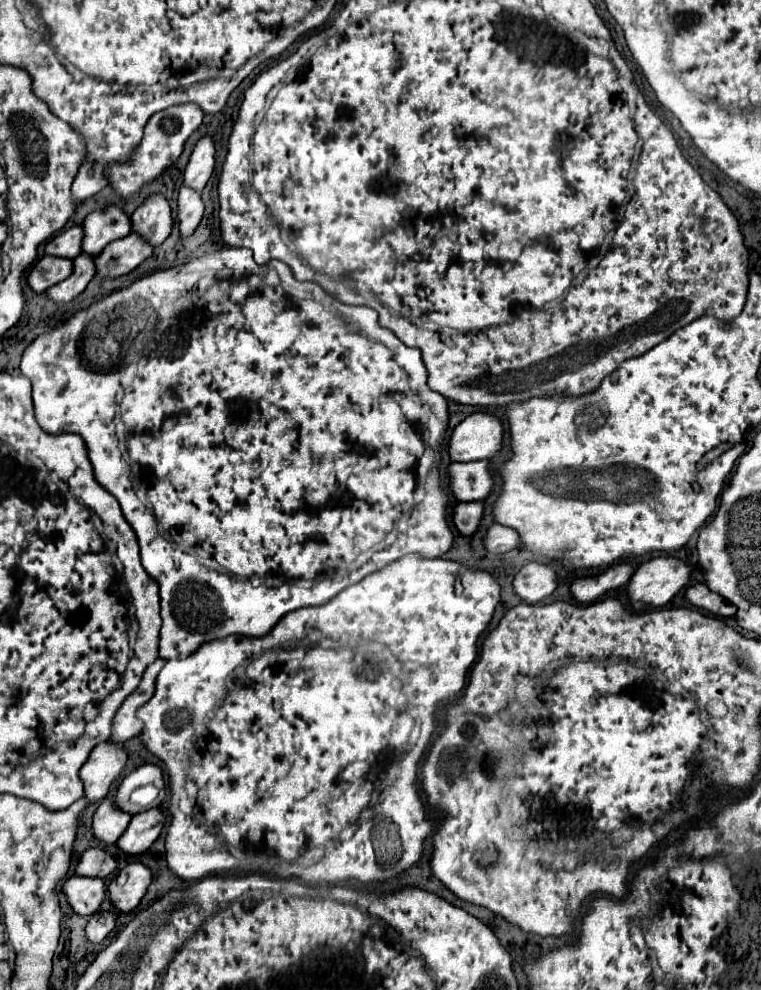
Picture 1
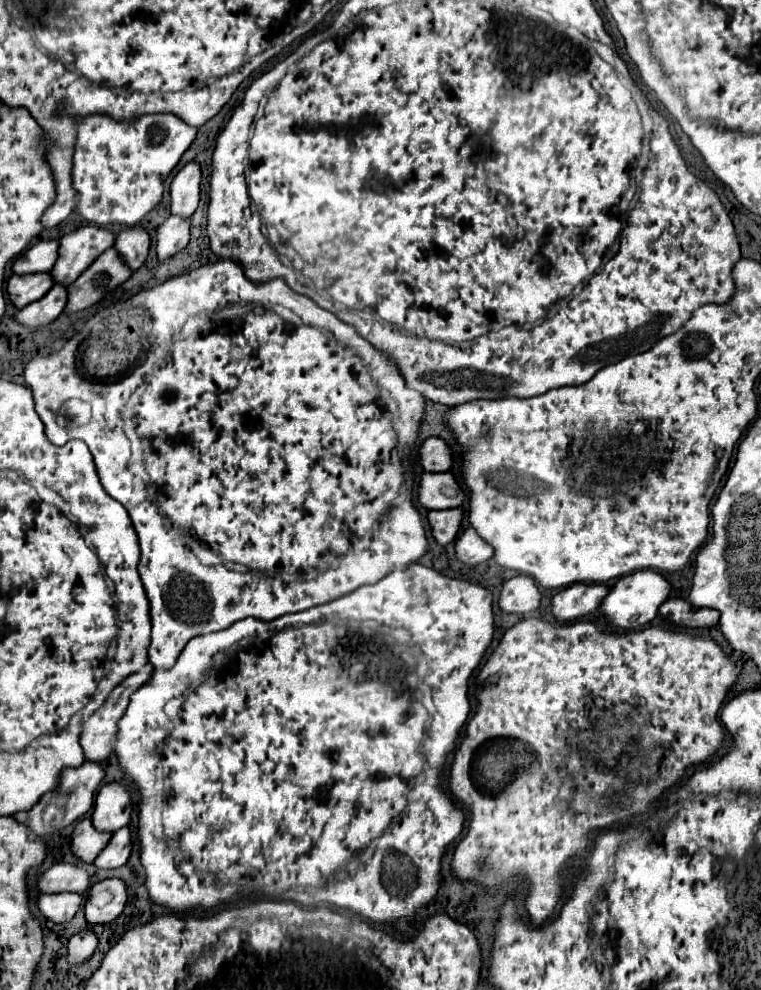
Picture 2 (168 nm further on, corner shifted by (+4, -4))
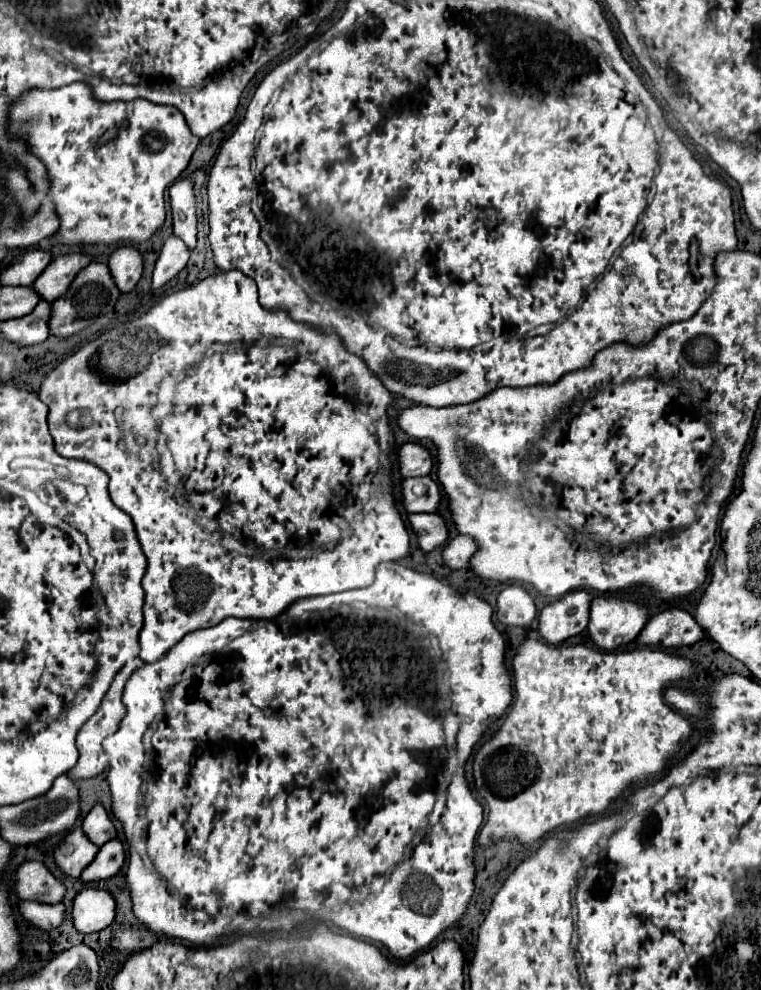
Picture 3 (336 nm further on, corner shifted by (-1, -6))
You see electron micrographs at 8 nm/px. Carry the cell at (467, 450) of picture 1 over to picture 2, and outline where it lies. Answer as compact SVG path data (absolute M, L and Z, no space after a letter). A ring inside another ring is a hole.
M427 438L419 446L419 462L425 472L447 472L453 464L451 450L441 438Z

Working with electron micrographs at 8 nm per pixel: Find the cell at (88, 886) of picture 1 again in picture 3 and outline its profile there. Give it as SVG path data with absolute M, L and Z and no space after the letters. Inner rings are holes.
M34 900L20 902L22 916L30 924L34 924L42 930L58 928L64 920L64 910L66 910L66 906L62 902L60 904L42 904L42 902L34 902Z

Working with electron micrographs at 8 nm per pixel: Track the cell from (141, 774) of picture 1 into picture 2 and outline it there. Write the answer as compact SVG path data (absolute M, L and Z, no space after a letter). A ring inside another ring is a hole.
M105 784L95 796L91 822L101 832L117 832L129 824L129 794L121 784Z

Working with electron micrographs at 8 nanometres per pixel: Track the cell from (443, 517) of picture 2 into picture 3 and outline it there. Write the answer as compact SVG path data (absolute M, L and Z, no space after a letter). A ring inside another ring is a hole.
M410 514L410 524L418 534L418 546L430 552L448 540L448 524L440 514Z

